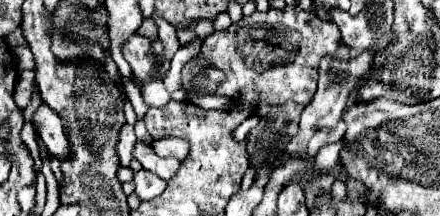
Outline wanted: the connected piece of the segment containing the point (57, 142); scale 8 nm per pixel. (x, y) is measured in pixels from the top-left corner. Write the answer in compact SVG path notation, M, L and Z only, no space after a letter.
M42 104L32 116L32 124L34 124L38 136L42 138L42 142L46 144L48 152L52 156L64 160L68 156L68 138L64 134L64 126L62 126L62 120L58 118L58 114L54 114L54 110L50 110L46 104Z

